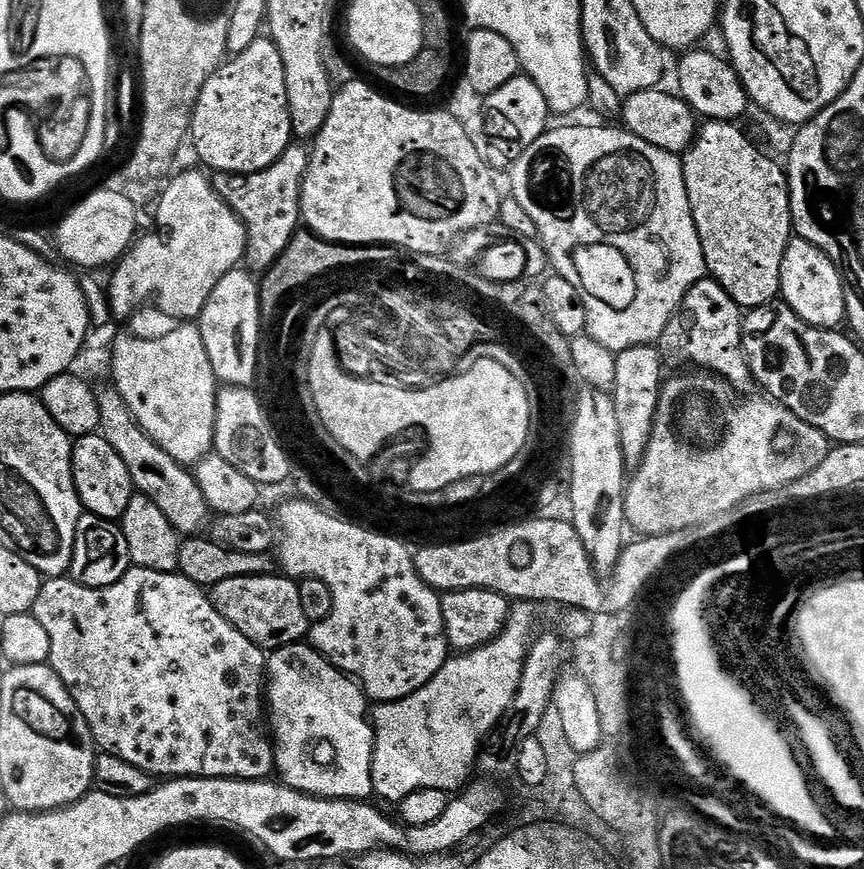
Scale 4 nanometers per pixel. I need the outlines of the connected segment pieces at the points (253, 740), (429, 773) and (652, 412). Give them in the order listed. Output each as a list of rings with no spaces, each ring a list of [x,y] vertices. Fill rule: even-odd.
[[[131,567],[126,575],[118,582],[114,582],[114,586],[106,586],[105,588],[87,588],[76,583],[71,578],[48,578],[40,585],[40,593],[34,602],[31,615],[36,617],[38,622],[42,622],[42,627],[46,630],[46,634],[50,634],[50,654],[48,655],[48,664],[56,671],[58,678],[62,678],[62,682],[66,686],[66,690],[70,694],[70,698],[74,698],[74,702],[78,706],[78,710],[82,714],[82,718],[86,718],[86,722],[90,726],[90,734],[93,741],[101,753],[117,756],[126,762],[130,762],[130,766],[138,766],[138,770],[146,770],[154,778],[203,778],[205,780],[267,780],[273,775],[273,741],[270,739],[270,732],[266,724],[266,652],[254,642],[250,642],[250,638],[246,638],[246,634],[242,634],[242,630],[238,630],[230,622],[226,622],[226,618],[222,618],[222,614],[218,614],[218,610],[212,604],[211,595],[203,587],[196,585],[180,574],[174,572],[159,572],[158,570],[146,570],[145,568]],[[180,724],[259,724],[262,728],[258,732],[180,732]]]
[[[513,603],[506,626],[489,644],[475,648],[472,652],[453,655],[440,667],[438,674],[434,674],[426,686],[414,690],[414,694],[401,700],[377,703],[371,709],[370,721],[375,728],[372,790],[377,797],[380,795],[384,800],[398,802],[406,798],[406,794],[414,794],[414,790],[442,790],[452,794],[469,783],[468,775],[474,772],[482,741],[500,723],[510,702],[514,702],[520,679],[524,676],[524,658],[534,640],[532,610],[531,603]],[[424,724],[456,724],[456,744],[424,744]]]
[[[650,344],[634,346],[625,352],[615,353],[615,357],[616,369],[610,395],[614,402],[614,414],[618,414],[618,438],[625,465],[635,466],[642,462],[646,454],[646,446],[650,442],[650,434],[660,401],[660,389],[666,376],[665,373],[660,373],[662,357],[659,347]]]

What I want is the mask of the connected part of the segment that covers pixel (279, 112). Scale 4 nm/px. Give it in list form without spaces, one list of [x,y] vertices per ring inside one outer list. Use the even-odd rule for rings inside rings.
[[[272,39],[255,40],[247,50],[242,50],[242,54],[225,59],[206,86],[202,86],[196,109],[192,112],[190,144],[196,147],[205,169],[213,168],[211,171],[216,174],[247,174],[273,164],[293,140],[282,54],[278,54],[278,46]]]

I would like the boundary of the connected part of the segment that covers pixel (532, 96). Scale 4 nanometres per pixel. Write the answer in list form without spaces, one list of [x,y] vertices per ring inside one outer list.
[[[526,75],[515,76],[506,86],[498,86],[494,94],[484,98],[484,121],[486,122],[486,159],[493,169],[511,169],[515,165],[526,146],[534,146],[534,142],[542,139],[549,131],[550,113],[548,103],[542,98],[542,90],[534,86],[534,82]]]

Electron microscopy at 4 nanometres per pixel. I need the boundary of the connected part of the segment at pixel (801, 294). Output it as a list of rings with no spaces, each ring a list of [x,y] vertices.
[[[799,238],[788,241],[780,271],[780,296],[783,303],[789,304],[794,314],[798,314],[798,318],[815,328],[839,329],[848,314],[845,287],[840,269],[821,248]]]

